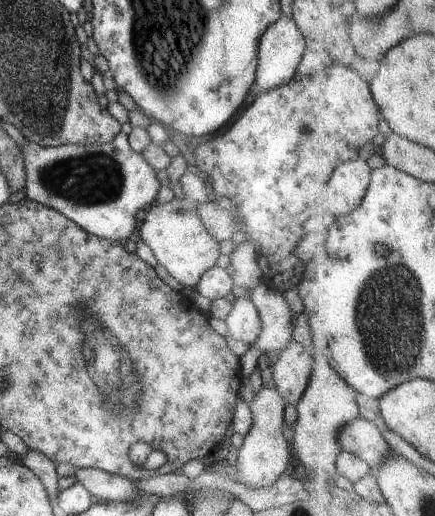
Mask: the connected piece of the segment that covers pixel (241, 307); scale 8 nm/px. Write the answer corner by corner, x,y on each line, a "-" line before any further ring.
231,299
232,307
224,320
227,325
228,337
235,341
251,345
261,331
261,321
257,309
250,299

